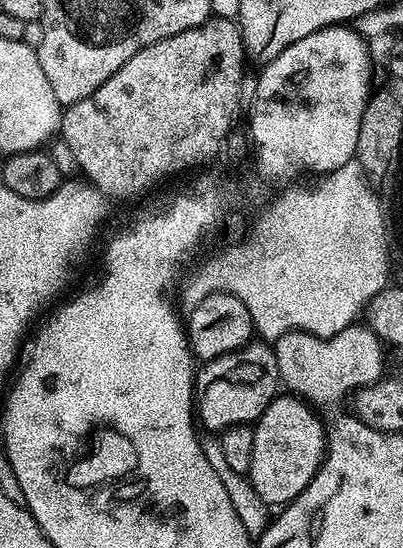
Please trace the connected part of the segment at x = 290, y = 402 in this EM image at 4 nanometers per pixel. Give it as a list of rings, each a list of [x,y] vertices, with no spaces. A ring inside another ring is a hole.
[[[280,394],[267,406],[265,413],[256,419],[253,426],[253,455],[249,478],[257,497],[269,505],[286,505],[293,502],[309,485],[309,481],[319,472],[323,464],[325,452],[329,447],[329,439],[325,434],[325,423],[318,419],[316,412],[304,400],[290,394]]]

